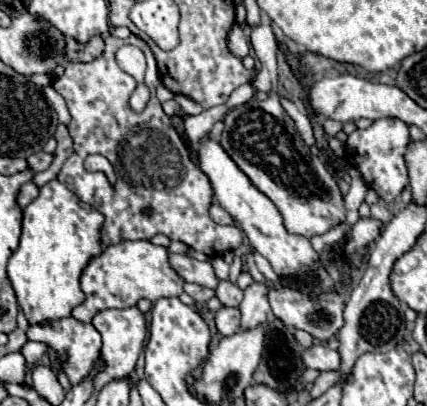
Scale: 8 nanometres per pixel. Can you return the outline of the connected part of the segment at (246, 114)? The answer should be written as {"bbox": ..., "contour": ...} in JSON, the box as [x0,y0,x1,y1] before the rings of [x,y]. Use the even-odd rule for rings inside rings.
{"bbox":[220,24,346,238],"contour":[[[268,24],[252,28],[252,48],[260,60],[260,68],[252,78],[252,86],[256,90],[264,90],[268,98],[252,98],[246,108],[234,108],[230,114],[226,114],[226,128],[220,136],[220,144],[240,166],[240,170],[244,170],[244,174],[254,182],[254,186],[276,204],[290,234],[302,234],[306,238],[324,234],[346,222],[344,198],[334,176],[318,158],[310,156],[310,148],[302,142],[292,118],[280,104],[276,68],[278,44]]]}

